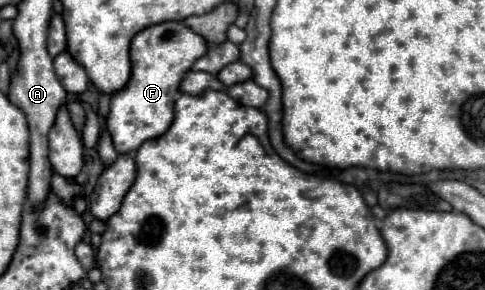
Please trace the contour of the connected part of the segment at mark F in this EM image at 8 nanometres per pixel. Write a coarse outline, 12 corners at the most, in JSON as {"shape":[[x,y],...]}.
{"shape":[[181,22],[131,40],[131,78],[111,94],[119,154],[159,138],[207,42]]}

